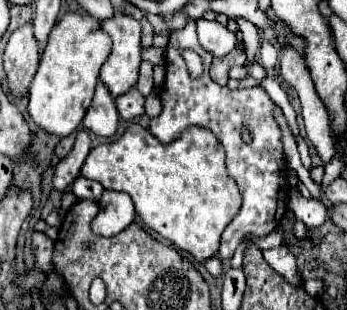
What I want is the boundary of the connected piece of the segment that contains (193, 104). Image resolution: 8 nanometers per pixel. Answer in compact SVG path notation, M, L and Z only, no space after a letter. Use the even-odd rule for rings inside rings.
M189 20L187 26L175 34L171 34L171 42L165 52L165 84L161 88L161 102L163 112L157 118L151 118L151 134L159 138L163 144L171 144L185 128L189 126L201 126L211 130L219 142L223 144L227 152L227 170L229 176L237 182L241 194L243 194L243 206L239 214L229 222L221 236L221 248L219 258L231 258L239 240L245 234L255 236L267 236L271 230L275 230L287 212L287 188L281 190L281 166L283 166L283 146L281 146L281 132L277 122L273 120L271 108L273 100L267 96L261 88L243 88L243 90L231 90L227 86L219 86L209 76L213 56L205 52L197 42L195 32L195 20ZM183 50L199 50L199 56L203 60L203 74L199 78L191 78L185 60L181 58ZM241 128L249 128L253 134L253 142L245 144L241 140Z

